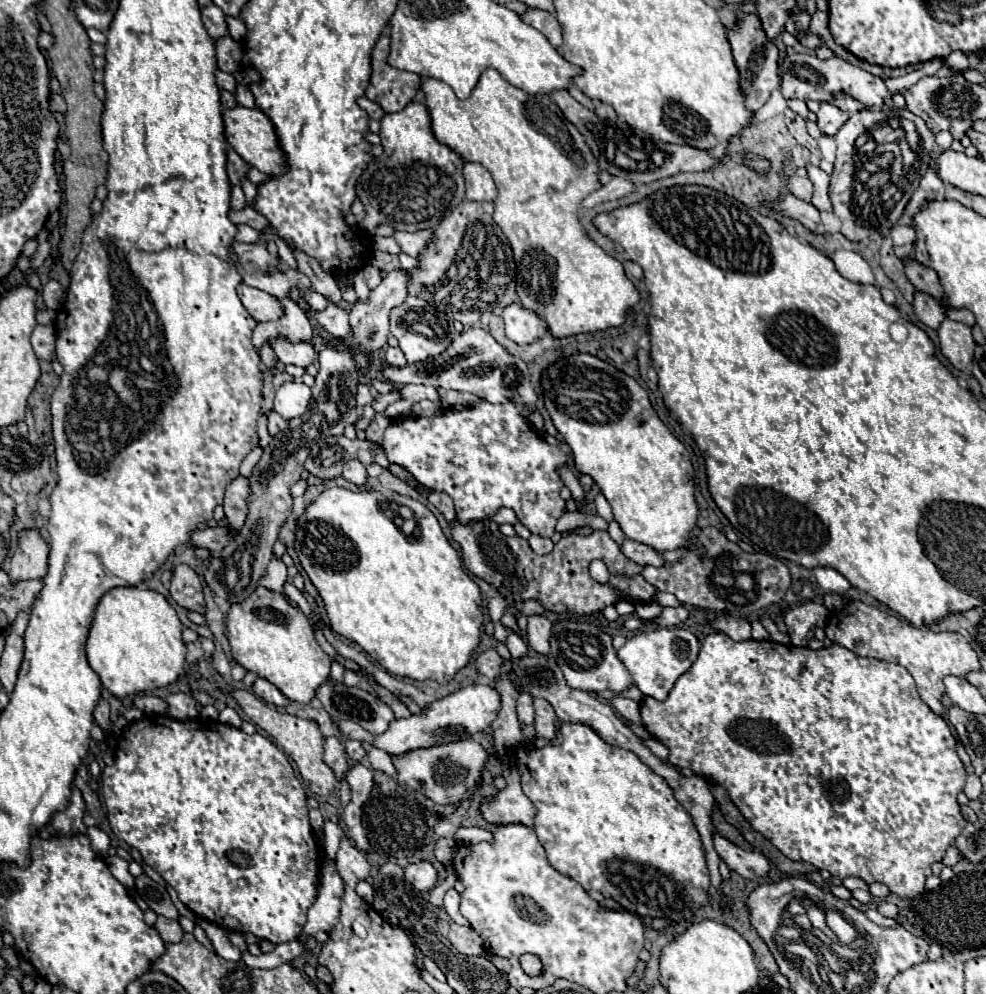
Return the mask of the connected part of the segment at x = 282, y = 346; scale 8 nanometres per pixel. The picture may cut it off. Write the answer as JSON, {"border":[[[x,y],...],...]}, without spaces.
{"border":[[[278,336],[274,340],[274,352],[284,364],[294,364],[294,366],[300,366],[300,368],[310,366],[316,358],[310,342],[292,342],[284,336]]]}

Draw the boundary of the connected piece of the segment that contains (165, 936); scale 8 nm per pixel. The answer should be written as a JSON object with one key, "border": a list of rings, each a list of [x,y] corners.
{"border":[[[158,916],[158,920],[156,920],[156,930],[160,932],[160,936],[162,936],[162,940],[166,942],[166,944],[174,944],[174,942],[180,942],[182,940],[182,928],[180,928],[180,924],[176,922],[176,920],[170,920],[170,918],[164,918],[164,916]]]}

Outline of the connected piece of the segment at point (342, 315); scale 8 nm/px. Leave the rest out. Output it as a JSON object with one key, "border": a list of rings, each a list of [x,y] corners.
{"border":[[[328,304],[324,310],[312,310],[312,320],[324,328],[326,332],[330,332],[332,336],[346,336],[350,334],[350,324],[348,324],[348,314],[344,308],[336,306],[336,304]]]}

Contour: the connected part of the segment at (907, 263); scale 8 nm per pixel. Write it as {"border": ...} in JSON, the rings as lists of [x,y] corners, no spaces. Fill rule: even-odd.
{"border":[[[906,256],[902,260],[902,264],[904,264],[904,272],[906,272],[908,280],[916,286],[916,290],[932,294],[938,300],[944,296],[944,290],[942,290],[942,284],[938,280],[938,274],[932,268],[920,264],[914,256]]]}

